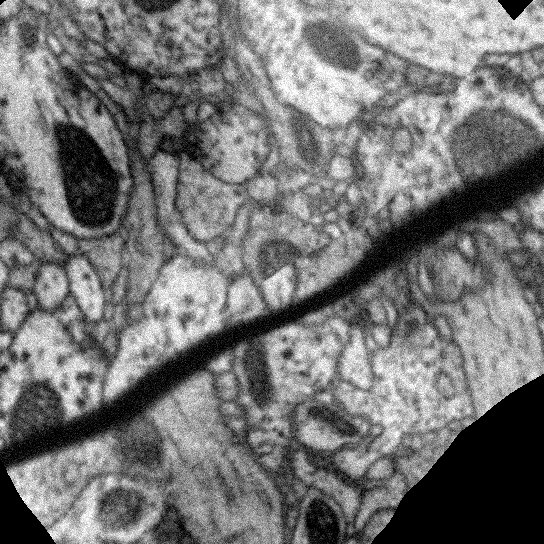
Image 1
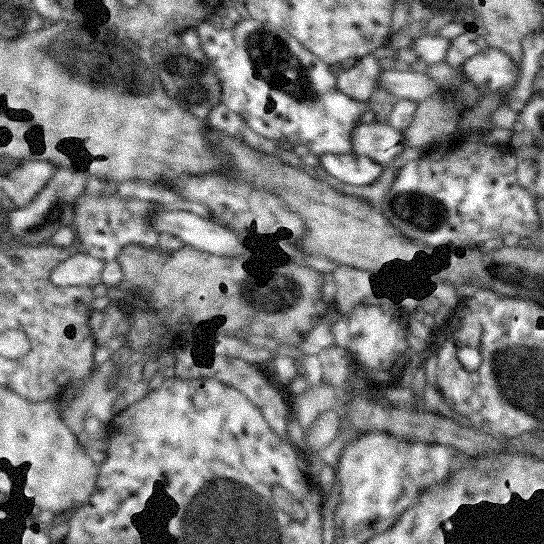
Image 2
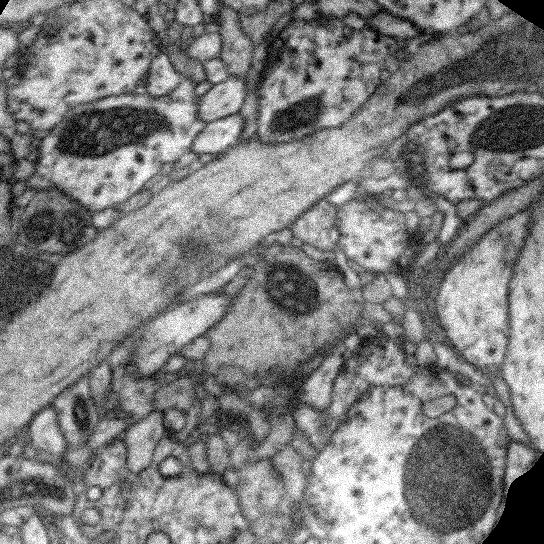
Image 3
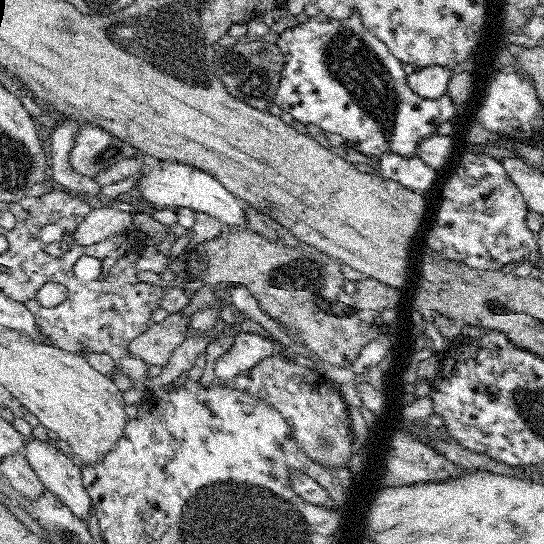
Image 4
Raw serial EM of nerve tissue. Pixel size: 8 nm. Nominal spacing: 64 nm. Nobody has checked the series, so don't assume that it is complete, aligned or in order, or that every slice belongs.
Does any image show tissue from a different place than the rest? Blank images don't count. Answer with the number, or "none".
none

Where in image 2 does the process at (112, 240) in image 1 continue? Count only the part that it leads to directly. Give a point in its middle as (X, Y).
(372, 194)

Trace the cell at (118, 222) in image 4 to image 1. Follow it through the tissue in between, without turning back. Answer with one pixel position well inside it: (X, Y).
(354, 365)

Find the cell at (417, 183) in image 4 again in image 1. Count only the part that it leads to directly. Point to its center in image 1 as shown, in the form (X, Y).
(85, 286)

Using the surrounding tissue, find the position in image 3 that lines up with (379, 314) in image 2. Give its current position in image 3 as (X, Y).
(357, 225)

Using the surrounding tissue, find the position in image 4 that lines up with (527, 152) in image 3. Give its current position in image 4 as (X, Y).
(538, 447)

